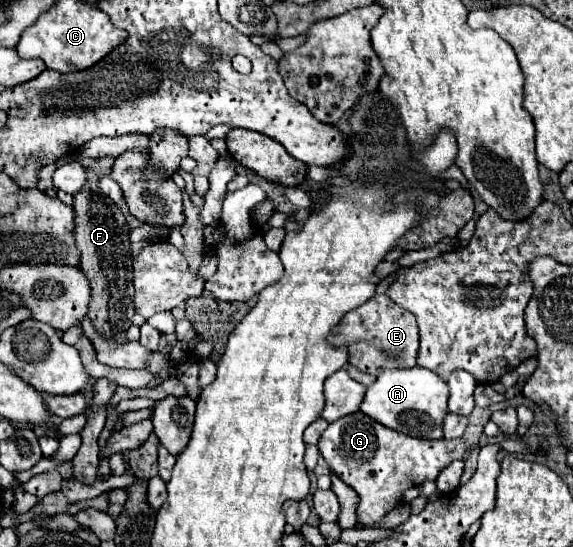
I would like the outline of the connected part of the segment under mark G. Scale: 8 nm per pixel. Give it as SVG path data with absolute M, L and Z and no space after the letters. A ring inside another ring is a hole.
M362 412L348 414L332 422L318 442L320 454L328 462L330 470L350 484L358 496L358 522L372 526L386 512L400 504L400 496L406 488L420 486L424 480L436 480L438 474L454 460L464 458L466 442L456 440L420 440L406 434L400 434L392 428L382 426L380 422L364 416Z

